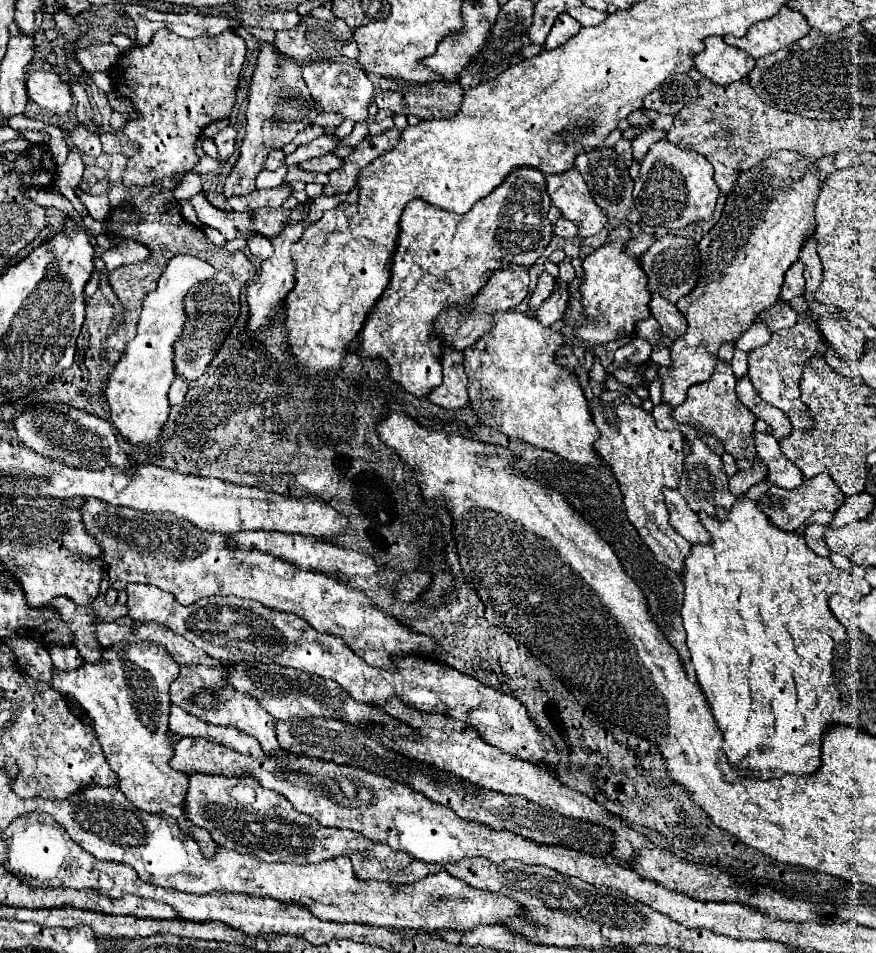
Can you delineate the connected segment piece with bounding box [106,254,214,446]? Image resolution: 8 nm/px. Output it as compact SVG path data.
M182 254L174 256L158 280L158 288L150 292L142 304L142 314L138 320L138 334L128 342L120 362L108 378L106 398L112 412L112 422L124 438L134 446L152 446L160 438L160 428L168 418L170 402L168 390L176 378L174 366L174 344L182 338L186 324L184 298L194 284L210 280L214 268L196 256Z

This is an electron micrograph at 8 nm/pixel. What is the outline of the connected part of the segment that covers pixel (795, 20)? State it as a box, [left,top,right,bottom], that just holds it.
[724,6,810,58]

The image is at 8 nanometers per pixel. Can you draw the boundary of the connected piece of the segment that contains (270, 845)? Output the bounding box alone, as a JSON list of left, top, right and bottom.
[186,776,374,862]

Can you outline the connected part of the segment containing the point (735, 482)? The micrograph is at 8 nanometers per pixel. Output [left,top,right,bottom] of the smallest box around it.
[730,456,768,496]

